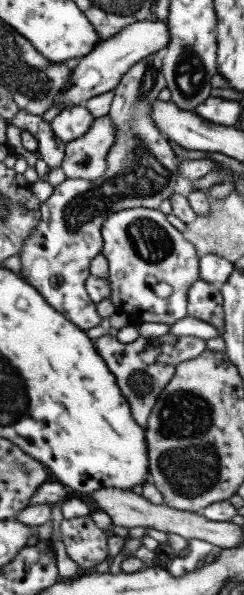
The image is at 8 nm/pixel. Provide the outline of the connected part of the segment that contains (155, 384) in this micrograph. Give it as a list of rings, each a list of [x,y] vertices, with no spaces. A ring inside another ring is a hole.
[[[171,333],[161,337],[141,337],[129,343],[121,343],[116,336],[106,334],[93,340],[96,351],[107,364],[109,371],[116,377],[117,385],[123,397],[129,401],[133,419],[144,430],[147,429],[147,419],[157,403],[157,397],[165,389],[173,377],[177,365],[198,357],[207,350],[206,341],[193,336],[175,337]]]

